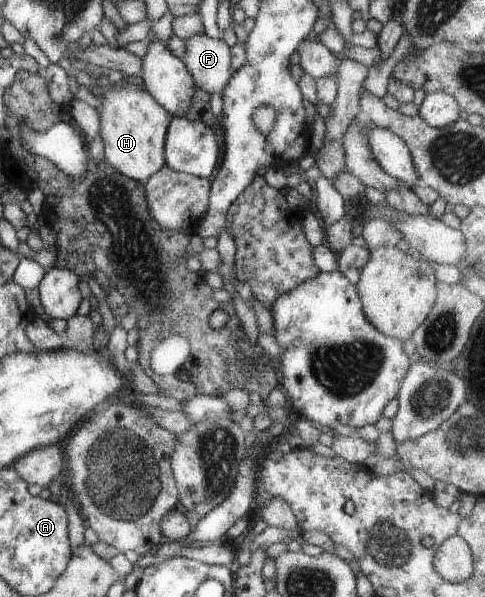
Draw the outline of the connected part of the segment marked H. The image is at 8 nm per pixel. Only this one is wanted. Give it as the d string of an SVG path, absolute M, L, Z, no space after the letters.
M127 79L107 86L100 99L103 100L102 104L96 110L100 115L100 134L106 160L121 175L146 182L152 173L165 166L164 141L172 115L145 88L132 84Z

